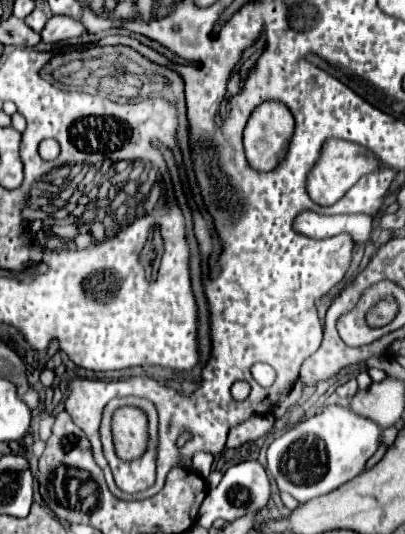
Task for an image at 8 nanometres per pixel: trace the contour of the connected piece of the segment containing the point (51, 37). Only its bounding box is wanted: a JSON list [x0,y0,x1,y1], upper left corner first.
[42,16,86,42]

